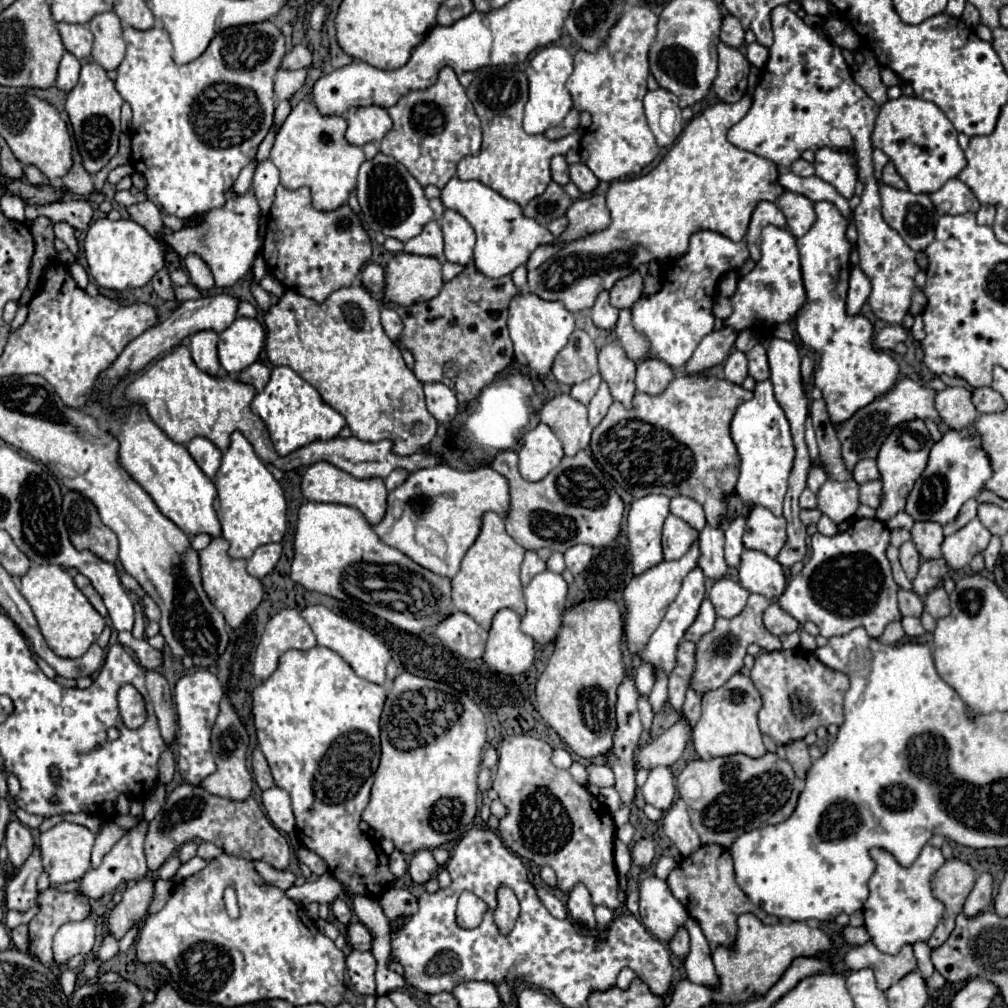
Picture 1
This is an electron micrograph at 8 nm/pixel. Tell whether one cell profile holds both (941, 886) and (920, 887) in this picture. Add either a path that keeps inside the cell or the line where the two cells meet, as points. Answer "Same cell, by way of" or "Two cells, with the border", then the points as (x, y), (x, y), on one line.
Two cells, with the border (927, 942), (944, 915), (944, 905), (933, 895), (930, 878), (944, 864), (945, 860)

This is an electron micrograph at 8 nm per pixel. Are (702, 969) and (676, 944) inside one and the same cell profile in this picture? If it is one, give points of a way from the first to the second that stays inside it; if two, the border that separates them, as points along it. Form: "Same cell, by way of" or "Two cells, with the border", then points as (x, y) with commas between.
Two cells, with the border (682, 960), (688, 955), (690, 945), (689, 932), (687, 931), (687, 928), (685, 926)

